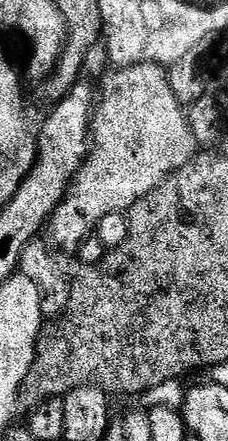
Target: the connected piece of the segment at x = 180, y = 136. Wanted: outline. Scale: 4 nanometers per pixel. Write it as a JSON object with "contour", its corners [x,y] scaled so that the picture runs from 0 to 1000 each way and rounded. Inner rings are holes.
{"contour":[[[579,147],[553,156],[513,152],[478,163],[496,166],[469,168],[443,184],[443,197],[434,193],[434,227],[421,231],[417,254],[404,259],[399,320],[417,333],[395,336],[386,356],[368,370],[360,370],[360,379],[316,410],[298,438],[250,469],[206,510],[206,528],[219,528],[219,533],[232,535],[237,549],[228,546],[228,553],[246,558],[254,567],[263,567],[259,562],[320,565],[320,569],[351,567],[364,549],[373,549],[386,537],[412,535],[412,531],[430,526],[452,494],[482,492],[509,483],[548,483],[553,478],[566,478],[566,472],[575,472],[579,465],[605,463],[601,467],[614,467],[623,463],[614,456],[623,454],[632,458],[662,433],[680,433],[719,415],[719,410],[728,410],[728,406],[737,406],[737,401],[781,392],[807,374],[825,374],[833,365],[851,363],[855,349],[873,338],[855,306],[829,286],[829,261],[816,240],[794,236],[794,229],[768,215],[768,206],[750,206],[750,188],[741,186],[741,170],[728,150]]]}

